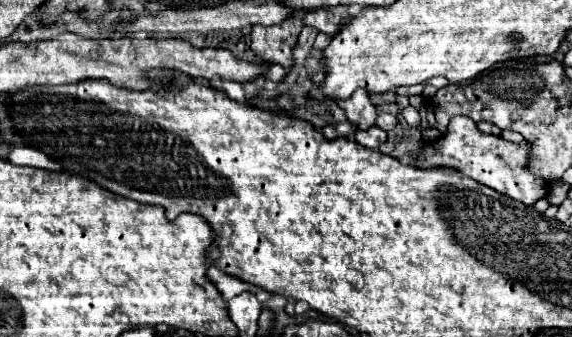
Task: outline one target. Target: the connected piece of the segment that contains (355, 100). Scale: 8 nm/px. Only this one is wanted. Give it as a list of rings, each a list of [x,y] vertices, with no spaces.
[[[355,90],[349,100],[337,102],[345,112],[351,124],[355,124],[359,130],[367,130],[375,124],[377,110],[369,100],[369,94],[365,90]]]

